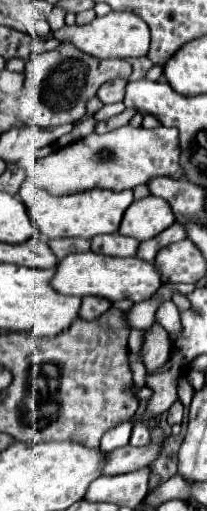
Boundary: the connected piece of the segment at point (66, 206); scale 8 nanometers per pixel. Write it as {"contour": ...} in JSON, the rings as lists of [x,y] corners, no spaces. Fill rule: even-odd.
{"contour":[[[24,184],[18,192],[22,202],[26,204],[26,210],[38,230],[40,236],[52,240],[52,238],[94,238],[98,234],[110,234],[116,232],[122,220],[124,210],[134,202],[132,190],[114,192],[106,188],[92,188],[86,192],[76,192],[68,196],[52,196],[46,190],[34,190],[28,184]]]}

